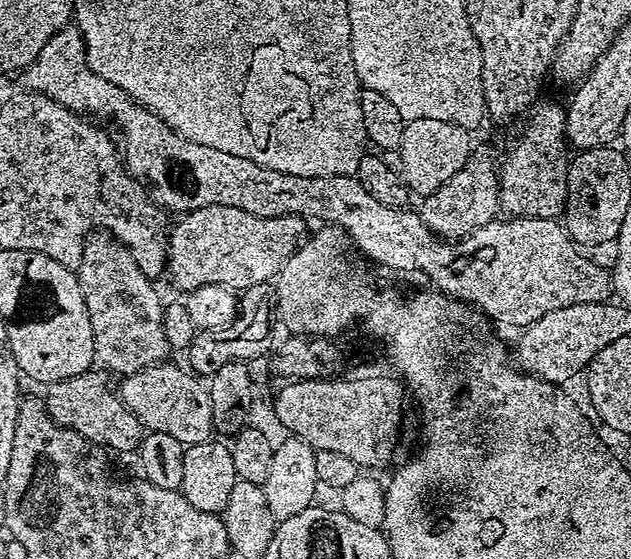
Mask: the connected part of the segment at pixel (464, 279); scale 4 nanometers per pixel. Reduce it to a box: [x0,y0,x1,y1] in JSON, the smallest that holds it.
[21,25,612,329]

